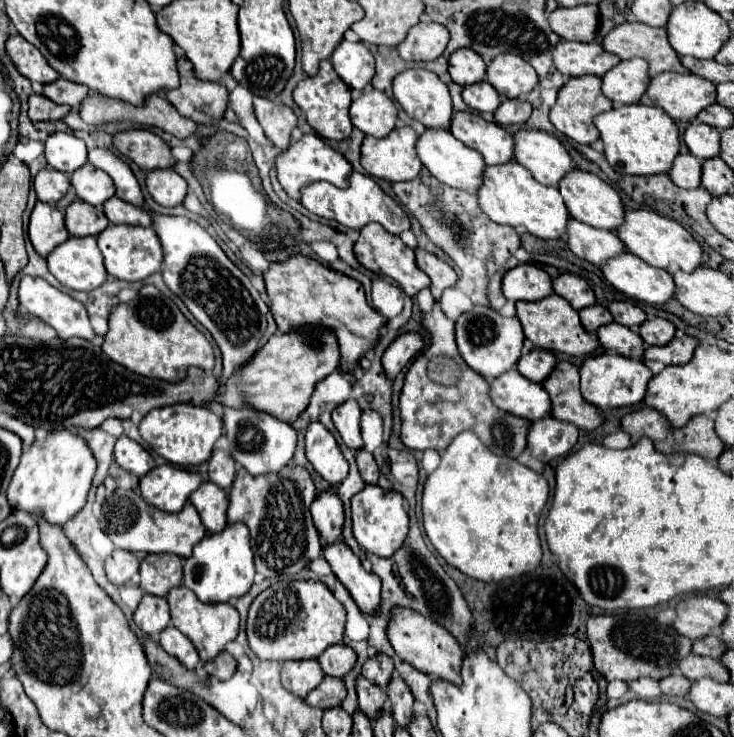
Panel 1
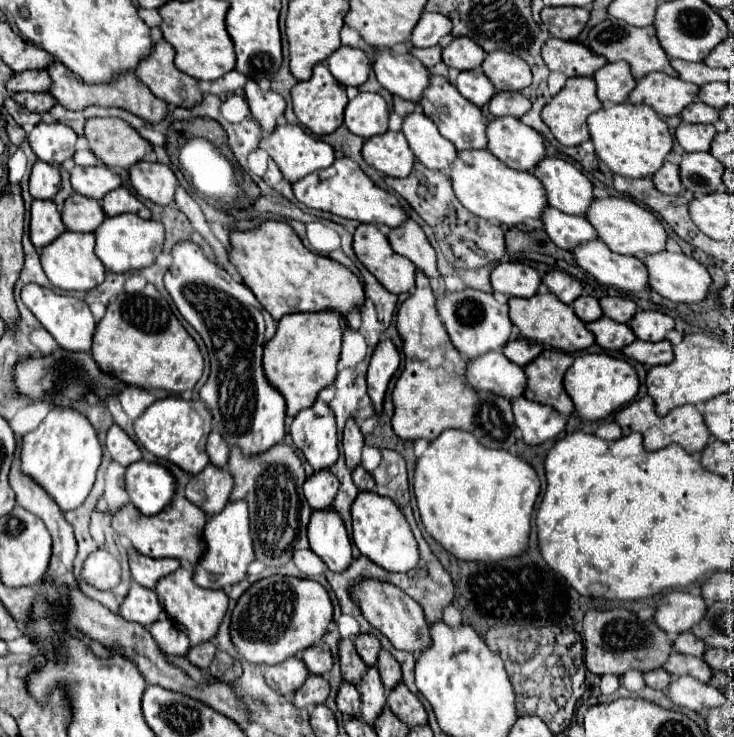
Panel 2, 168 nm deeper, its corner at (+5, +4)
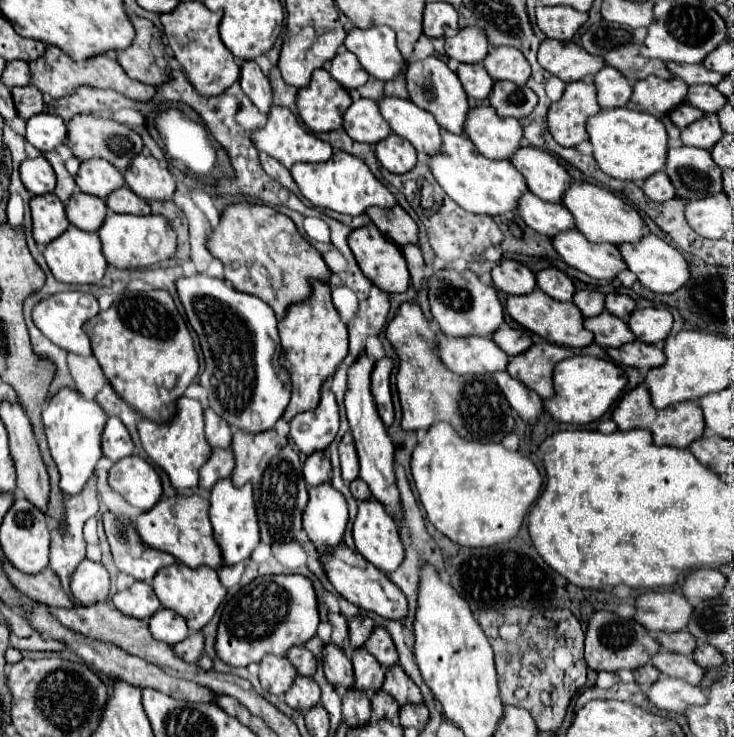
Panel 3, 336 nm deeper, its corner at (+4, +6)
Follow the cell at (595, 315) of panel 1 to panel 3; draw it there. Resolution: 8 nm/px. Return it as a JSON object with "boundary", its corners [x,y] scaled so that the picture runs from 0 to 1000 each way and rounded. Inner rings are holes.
{"boundary":[[[786,393],[781,399],[781,410],[794,423],[797,431],[813,429],[824,421],[824,402],[819,396],[811,396],[811,393]]]}

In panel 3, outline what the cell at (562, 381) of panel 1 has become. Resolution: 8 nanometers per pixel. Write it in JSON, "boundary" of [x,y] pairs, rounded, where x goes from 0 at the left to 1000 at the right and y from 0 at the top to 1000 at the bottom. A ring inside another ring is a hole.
{"boundary":[[[726,467],[715,480],[704,480],[693,488],[691,505],[710,516],[718,526],[729,529],[737,540],[751,540],[753,537],[753,518],[751,507],[753,499],[762,488],[778,486],[781,475],[759,467]]]}

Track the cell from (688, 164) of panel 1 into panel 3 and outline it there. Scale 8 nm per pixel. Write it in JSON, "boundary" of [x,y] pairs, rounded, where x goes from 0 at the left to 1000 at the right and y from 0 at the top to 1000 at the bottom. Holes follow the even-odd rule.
{"boundary":[[[903,231],[879,244],[876,261],[890,274],[906,274],[906,271],[920,269],[920,255],[917,255],[917,250],[911,247],[911,242],[909,242],[909,236]]]}

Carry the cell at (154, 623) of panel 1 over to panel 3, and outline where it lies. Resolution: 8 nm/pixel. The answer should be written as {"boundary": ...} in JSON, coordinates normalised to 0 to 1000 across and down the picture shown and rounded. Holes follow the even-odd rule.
{"boundary":[[[184,790],[173,801],[154,806],[154,820],[168,833],[176,833],[176,836],[192,839],[192,841],[200,841],[219,825],[217,811],[211,809],[206,792],[200,792],[200,790]]]}

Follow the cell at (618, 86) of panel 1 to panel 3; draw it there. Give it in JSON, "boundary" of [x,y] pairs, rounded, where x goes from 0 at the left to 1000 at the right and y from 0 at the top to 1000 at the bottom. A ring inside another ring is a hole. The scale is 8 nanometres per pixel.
{"boundary":[[[824,90],[813,98],[808,111],[813,111],[813,136],[822,149],[854,144],[860,133],[860,114],[843,95]]]}

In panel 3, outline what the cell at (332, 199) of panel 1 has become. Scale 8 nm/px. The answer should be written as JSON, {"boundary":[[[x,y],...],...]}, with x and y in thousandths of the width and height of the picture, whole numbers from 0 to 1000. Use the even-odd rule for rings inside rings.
{"boundary":[[[459,206],[448,214],[448,220],[407,220],[405,225],[396,225],[396,239],[405,247],[410,263],[435,282],[448,282],[462,290],[489,293],[503,280],[516,282],[533,282],[538,280],[535,263],[508,239],[503,225],[489,217],[486,212],[478,212],[473,206]]]}

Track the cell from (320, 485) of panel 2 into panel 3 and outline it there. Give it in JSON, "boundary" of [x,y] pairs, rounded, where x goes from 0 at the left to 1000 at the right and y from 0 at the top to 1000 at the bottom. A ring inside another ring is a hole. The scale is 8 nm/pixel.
{"boundary":[[[432,611],[432,616],[418,619],[413,632],[413,646],[418,657],[440,657],[451,649],[451,627],[446,611]]]}

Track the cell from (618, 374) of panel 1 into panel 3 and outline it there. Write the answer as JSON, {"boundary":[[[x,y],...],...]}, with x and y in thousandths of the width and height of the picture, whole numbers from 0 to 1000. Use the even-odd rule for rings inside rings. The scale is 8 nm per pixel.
{"boundary":[[[781,483],[764,488],[759,499],[753,499],[756,537],[748,545],[743,543],[743,559],[751,562],[759,573],[802,575],[808,570],[816,570],[832,554],[832,548],[846,537],[851,521],[854,510],[835,491],[816,488],[808,483]]]}

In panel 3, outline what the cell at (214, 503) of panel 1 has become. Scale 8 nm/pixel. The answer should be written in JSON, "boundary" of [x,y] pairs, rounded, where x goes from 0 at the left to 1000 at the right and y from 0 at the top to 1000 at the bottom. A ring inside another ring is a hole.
{"boundary":[[[290,611],[287,624],[274,635],[274,651],[271,659],[274,662],[287,662],[296,651],[301,649],[312,649],[315,640],[320,635],[320,621],[317,621],[317,611]]]}

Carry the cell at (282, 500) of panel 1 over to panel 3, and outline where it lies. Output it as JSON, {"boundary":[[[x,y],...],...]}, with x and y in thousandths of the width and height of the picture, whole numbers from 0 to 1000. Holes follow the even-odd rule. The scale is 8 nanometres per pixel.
{"boundary":[[[323,583],[317,589],[315,608],[320,613],[323,632],[317,638],[317,657],[331,659],[334,654],[345,657],[345,676],[350,687],[350,700],[353,700],[353,716],[356,716],[356,733],[361,738],[375,738],[375,735],[391,735],[402,730],[402,722],[410,719],[410,695],[418,687],[418,657],[413,651],[413,632],[405,619],[405,613],[396,608],[391,592],[380,592],[375,583],[361,583],[356,589],[334,589]]]}

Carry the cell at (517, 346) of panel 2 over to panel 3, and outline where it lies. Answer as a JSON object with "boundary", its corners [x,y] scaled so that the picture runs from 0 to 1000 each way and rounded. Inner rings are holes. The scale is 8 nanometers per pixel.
{"boundary":[[[685,440],[674,453],[672,453],[674,467],[691,480],[691,483],[704,483],[715,478],[726,464],[721,459],[721,450],[713,445],[696,445],[693,440]]]}

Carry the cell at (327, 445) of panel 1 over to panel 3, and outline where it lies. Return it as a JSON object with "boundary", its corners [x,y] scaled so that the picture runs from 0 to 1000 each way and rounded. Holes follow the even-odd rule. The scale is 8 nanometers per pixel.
{"boundary":[[[437,526],[437,543],[429,556],[405,562],[396,573],[396,597],[413,616],[443,611],[462,583],[462,554],[454,532]]]}

